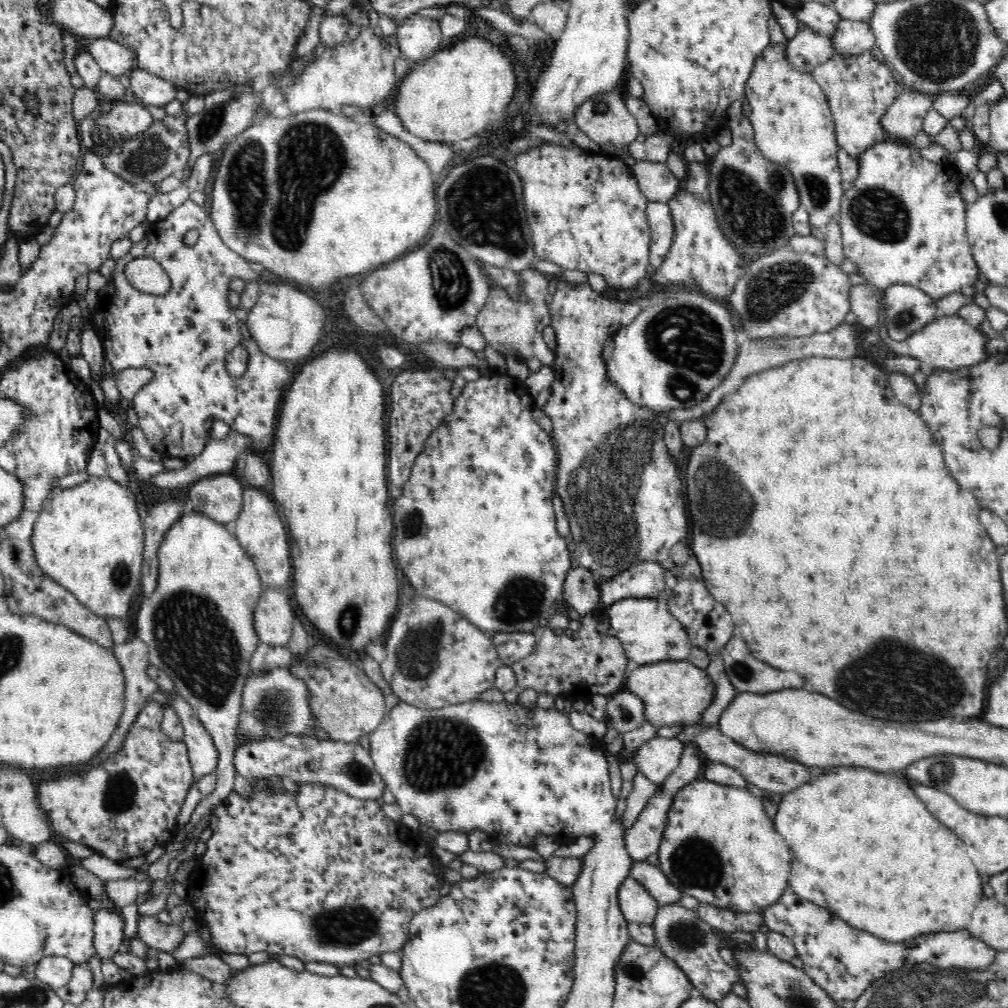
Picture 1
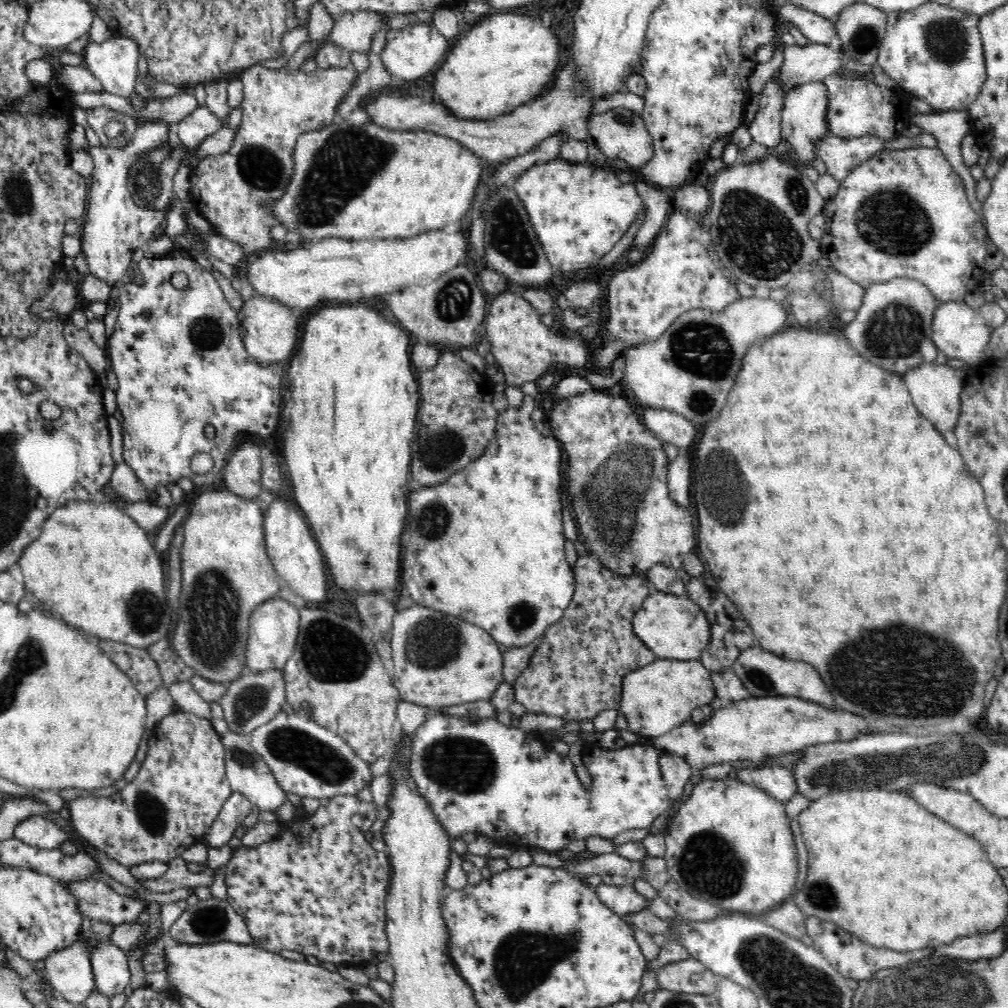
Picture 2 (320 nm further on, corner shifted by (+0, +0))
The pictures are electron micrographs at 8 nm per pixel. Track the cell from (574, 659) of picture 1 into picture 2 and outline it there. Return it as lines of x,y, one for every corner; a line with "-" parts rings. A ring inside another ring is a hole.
590,554
578,557
572,572
574,594
568,604
569,608
564,612
564,617
538,640
528,666
512,685
515,701
525,706
527,712
558,716
567,720
568,724
575,725
587,719
593,720
604,710
619,709
624,675
654,662
657,656
640,641
632,629
632,618
653,590
644,574
620,576

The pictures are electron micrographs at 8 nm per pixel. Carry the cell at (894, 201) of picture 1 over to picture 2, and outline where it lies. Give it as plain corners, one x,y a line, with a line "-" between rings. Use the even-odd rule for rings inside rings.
938,148
880,150
872,154
840,181
836,195
826,201
822,213
826,226
825,238
820,242
824,256
838,272
865,289
901,277
912,278
926,285
938,303
945,303
962,301
982,284
974,272
982,268
987,256
988,240
981,215
970,207
963,178

